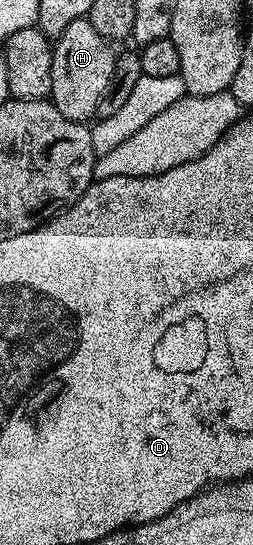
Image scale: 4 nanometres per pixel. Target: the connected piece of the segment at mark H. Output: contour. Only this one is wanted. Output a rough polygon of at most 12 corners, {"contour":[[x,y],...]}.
{"contour":[[88,18],[53,43],[48,98],[63,117],[97,114],[117,55]]}

